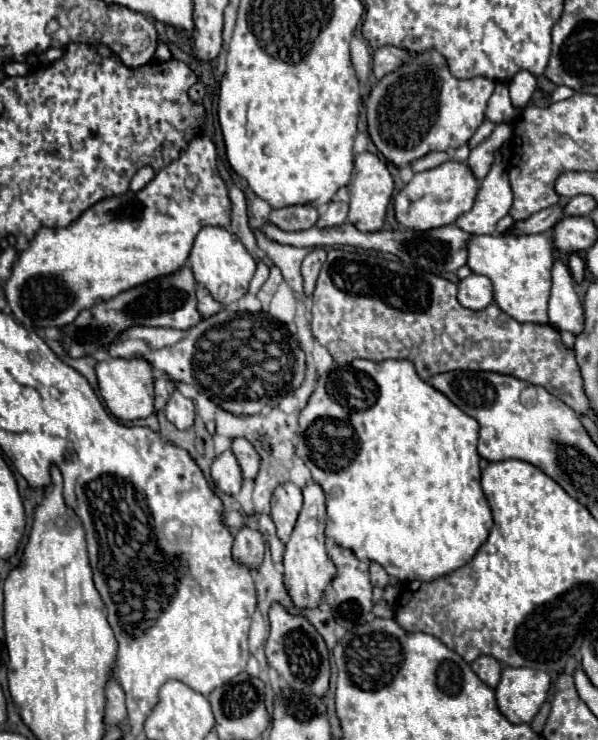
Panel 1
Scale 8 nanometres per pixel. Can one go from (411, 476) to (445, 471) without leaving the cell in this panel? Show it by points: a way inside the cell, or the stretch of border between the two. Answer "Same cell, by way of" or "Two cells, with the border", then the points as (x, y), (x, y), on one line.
Same cell, by way of (428, 477)

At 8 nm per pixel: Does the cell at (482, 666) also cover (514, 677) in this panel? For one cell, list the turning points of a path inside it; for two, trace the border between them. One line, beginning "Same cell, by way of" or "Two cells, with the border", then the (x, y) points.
Two cells, with the border (495, 689), (496, 686), (500, 683), (500, 678), (504, 666)

